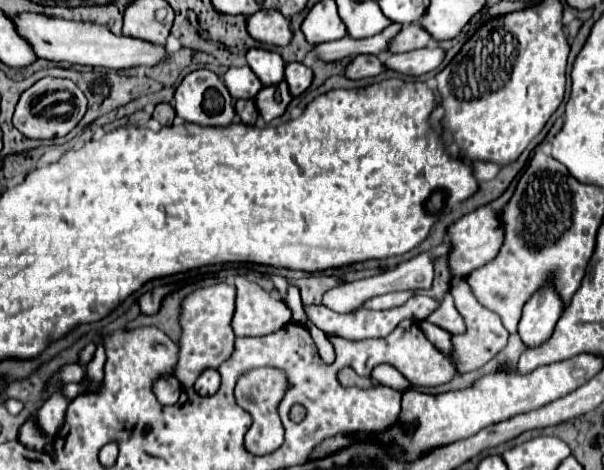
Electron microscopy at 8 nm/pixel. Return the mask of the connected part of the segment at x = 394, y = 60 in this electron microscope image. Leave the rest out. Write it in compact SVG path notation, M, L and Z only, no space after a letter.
M428 46L428 48L412 50L406 54L384 54L382 60L388 62L390 70L412 74L412 76L422 76L430 70L436 70L442 64L444 56L446 56L446 50L442 50L440 46L434 46L434 48Z

